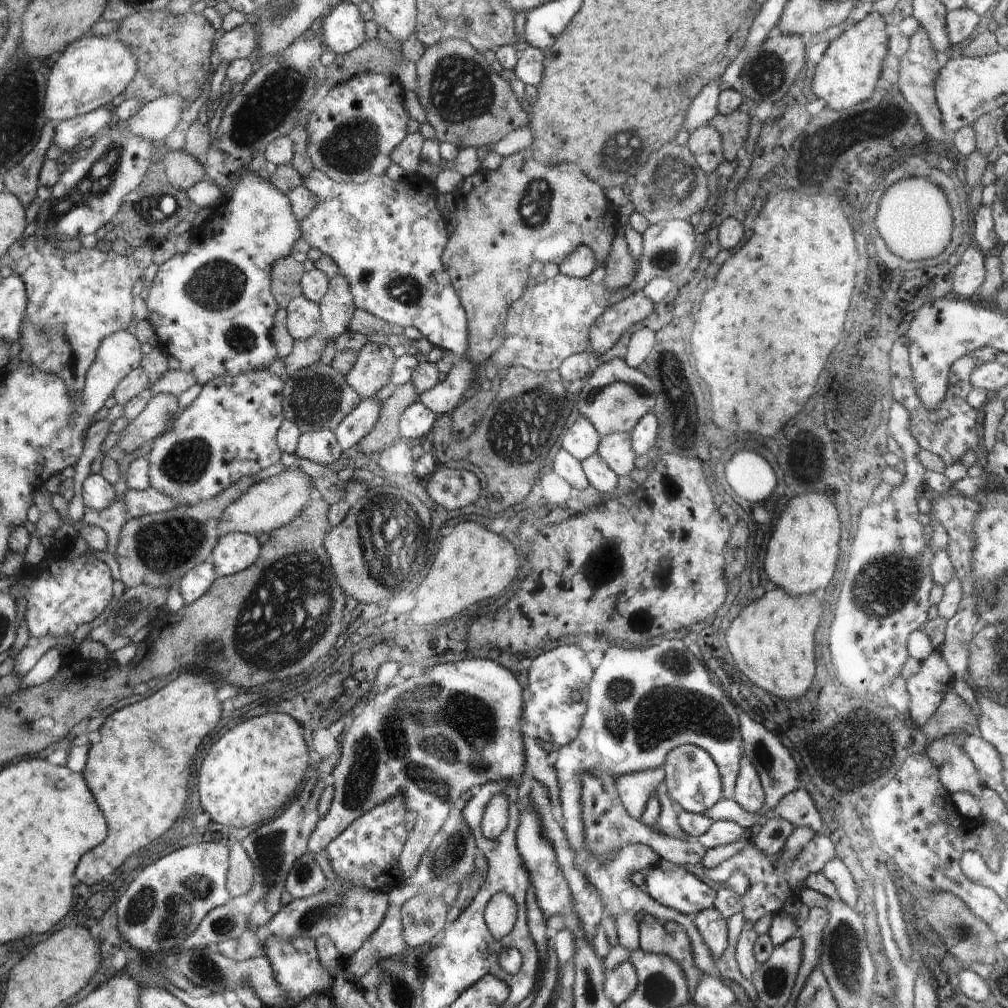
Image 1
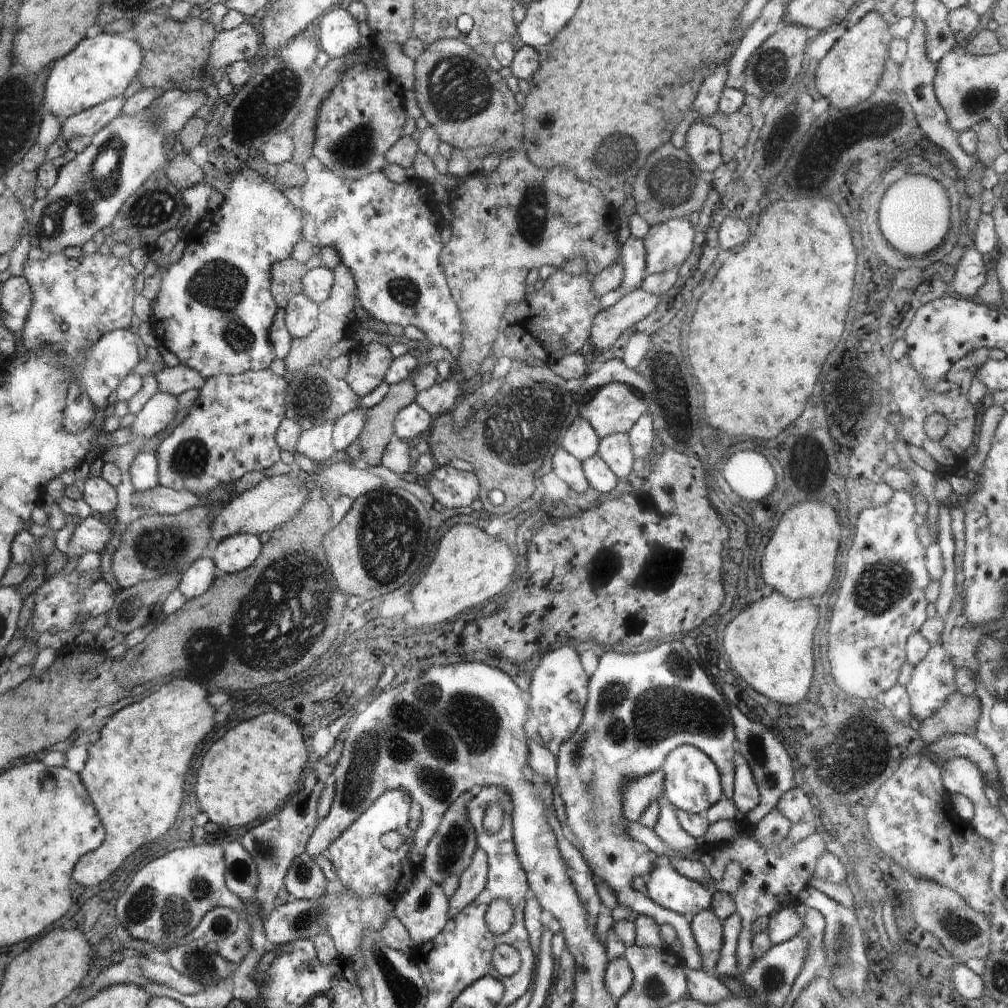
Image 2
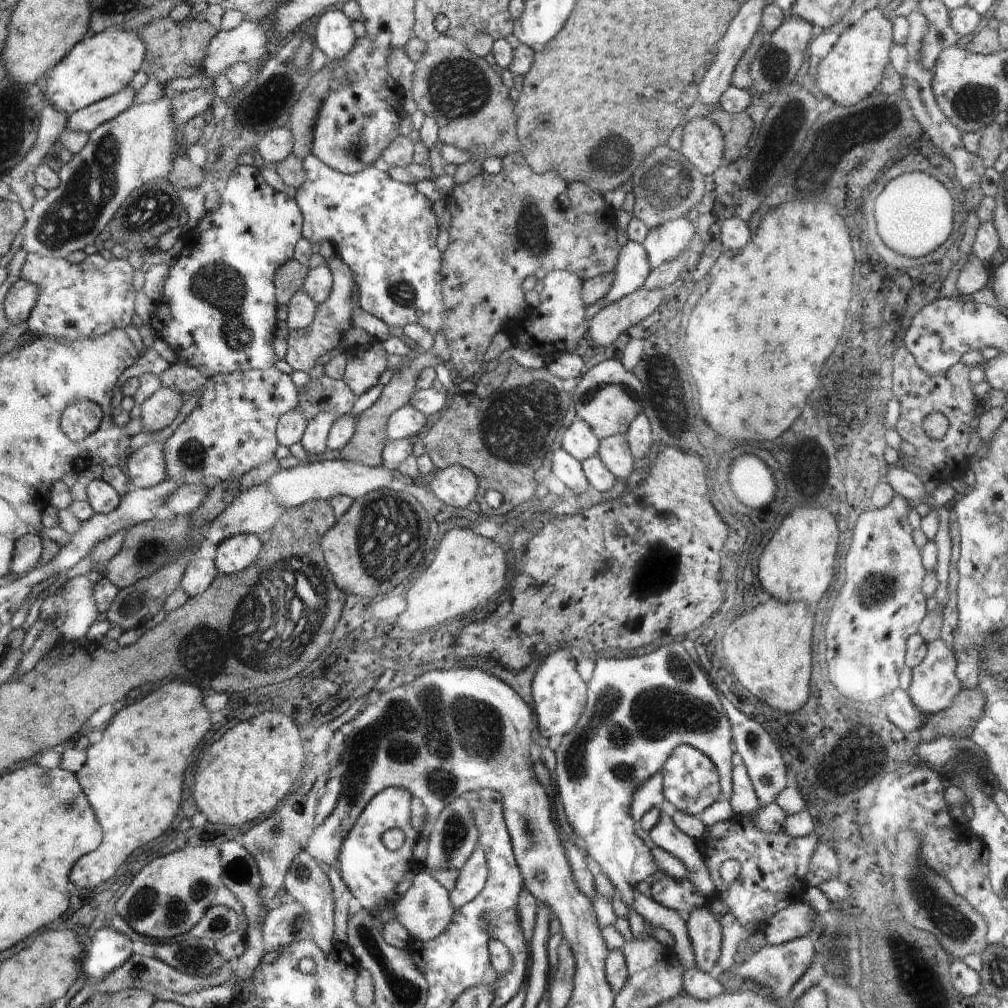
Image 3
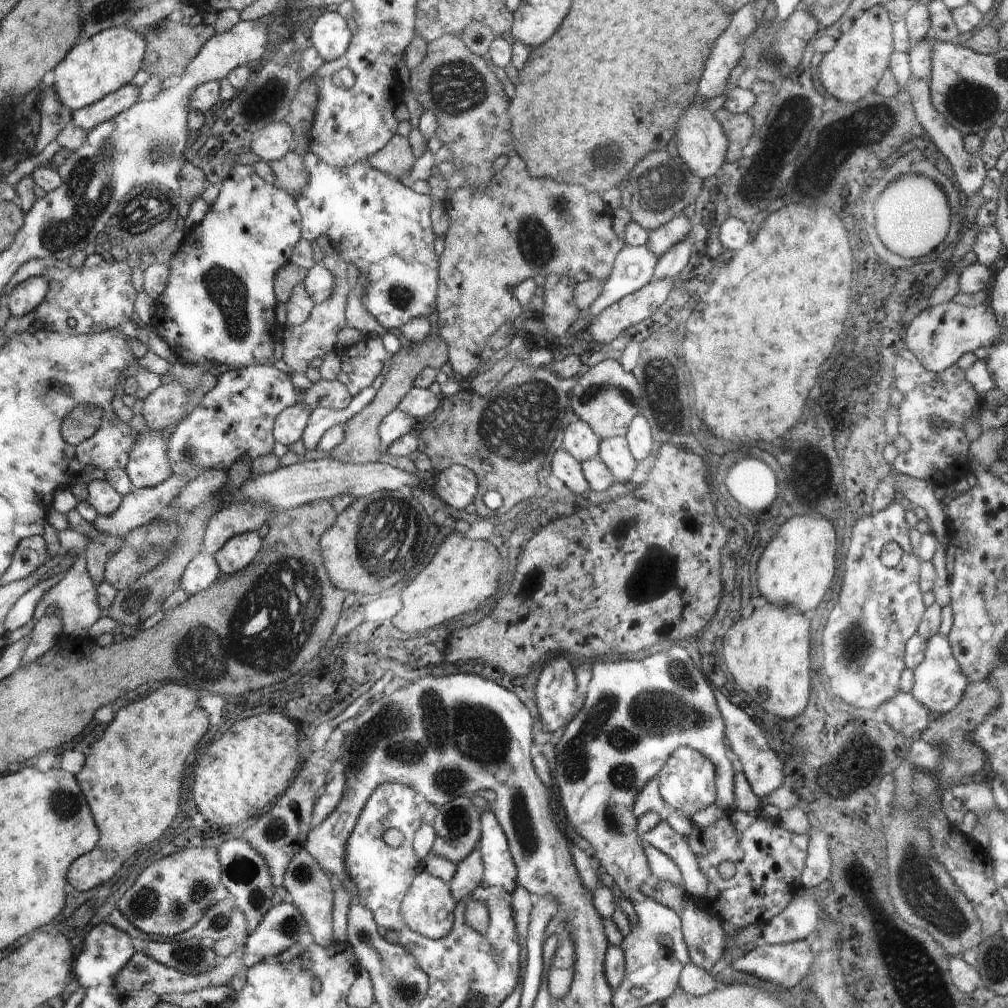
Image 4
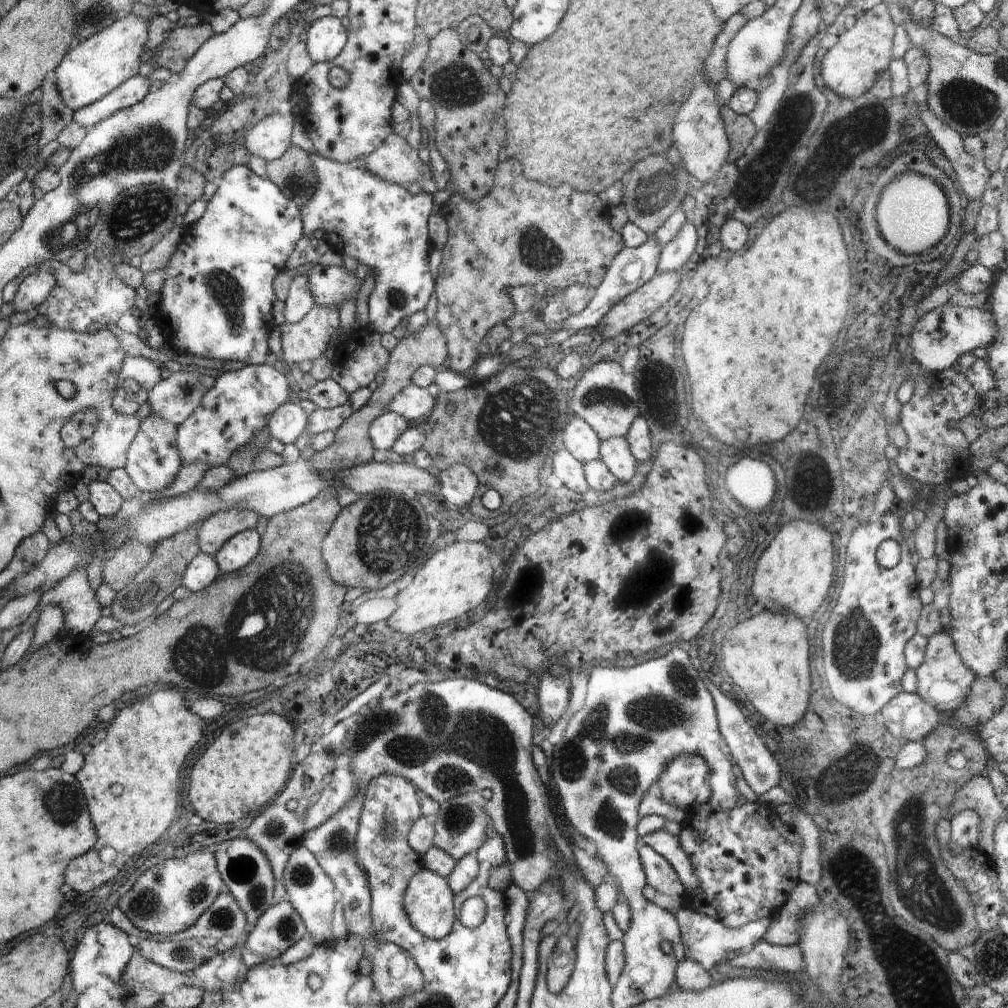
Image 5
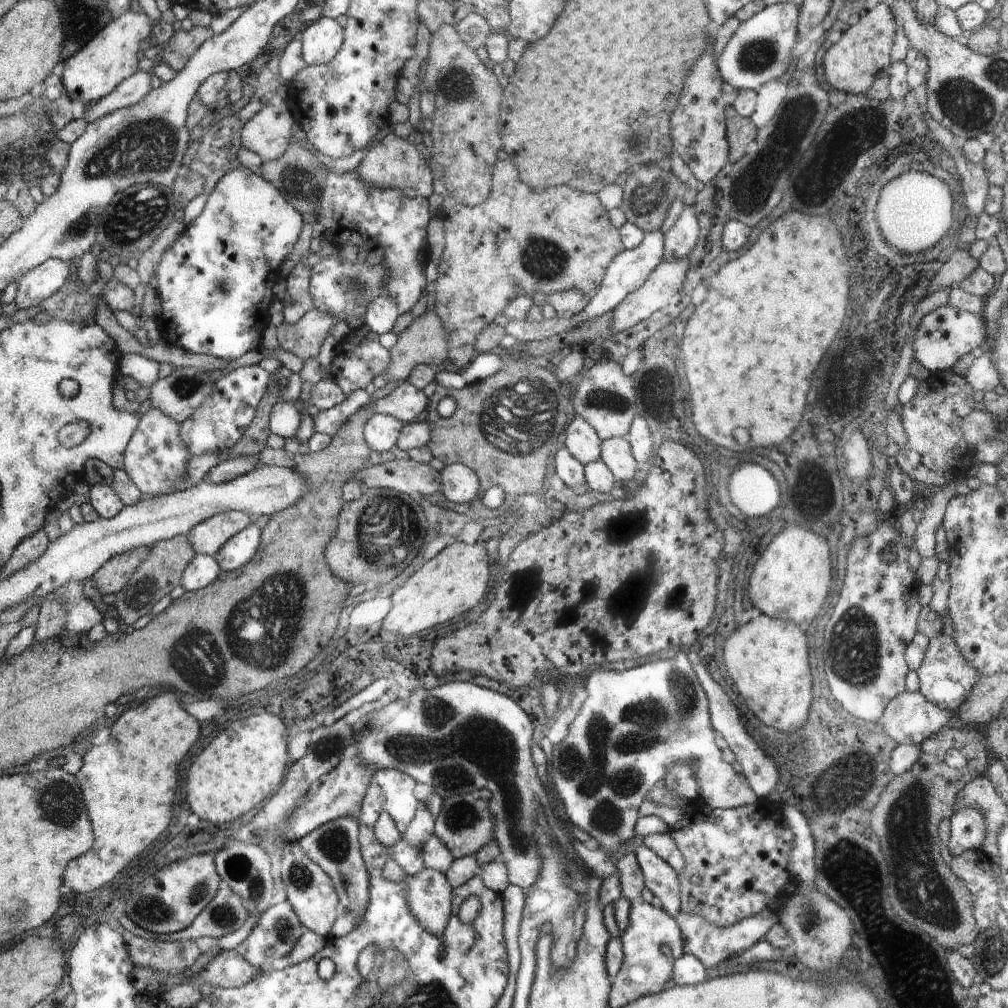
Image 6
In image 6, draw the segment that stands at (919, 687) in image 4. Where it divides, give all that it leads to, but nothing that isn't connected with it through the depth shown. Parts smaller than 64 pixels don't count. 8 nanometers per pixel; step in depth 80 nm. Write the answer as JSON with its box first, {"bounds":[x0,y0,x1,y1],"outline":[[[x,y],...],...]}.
{"bounds":[916,632,982,713],"outline":[[[943,632],[936,638],[929,639],[922,664],[916,672],[919,676],[919,691],[927,702],[951,713],[955,713],[959,709],[959,706],[968,698],[972,687],[982,676],[966,662],[952,636],[945,635]]]}

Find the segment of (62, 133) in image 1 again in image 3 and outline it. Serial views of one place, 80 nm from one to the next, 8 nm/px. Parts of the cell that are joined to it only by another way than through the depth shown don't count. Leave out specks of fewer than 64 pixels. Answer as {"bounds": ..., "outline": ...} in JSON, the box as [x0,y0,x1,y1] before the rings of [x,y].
{"bounds":[66,87,135,134],"outline":[[[126,87],[112,96],[107,96],[85,109],[77,110],[67,117],[66,129],[90,134],[97,126],[112,120],[127,110],[135,96],[132,88]]]}

